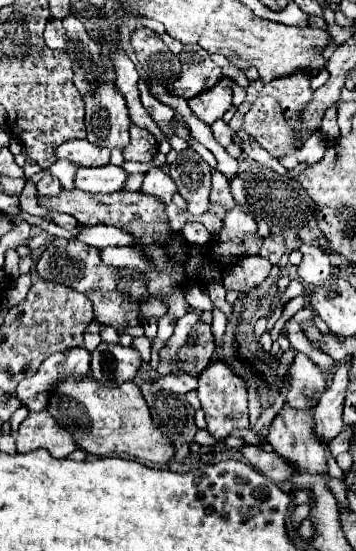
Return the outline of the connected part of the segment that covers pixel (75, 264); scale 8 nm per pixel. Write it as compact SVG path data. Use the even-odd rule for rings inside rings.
M54 239L42 253L38 265L36 265L38 275L44 281L52 281L52 283L62 283L66 287L72 287L80 293L84 293L92 305L94 305L94 317L98 319L98 323L102 327L134 327L138 323L142 323L140 319L140 301L130 299L128 295L118 291L118 281L120 275L114 267L108 267L102 259L100 259L100 249L98 247L90 247L78 239Z

